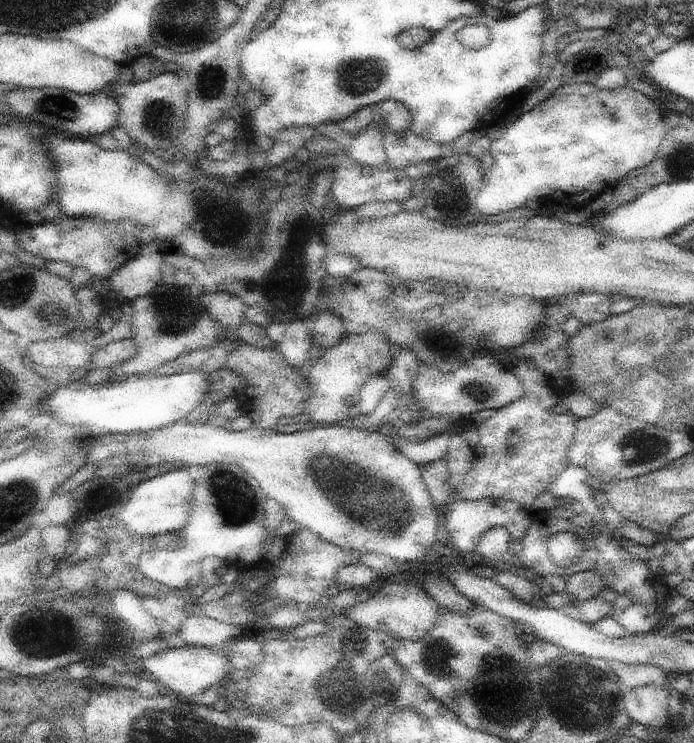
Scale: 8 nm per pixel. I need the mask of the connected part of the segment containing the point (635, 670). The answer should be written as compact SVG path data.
M612 660L609 664L616 672L621 685L628 690L636 690L640 686L656 686L656 688L668 686L666 685L668 672L656 664L630 664L616 660Z

